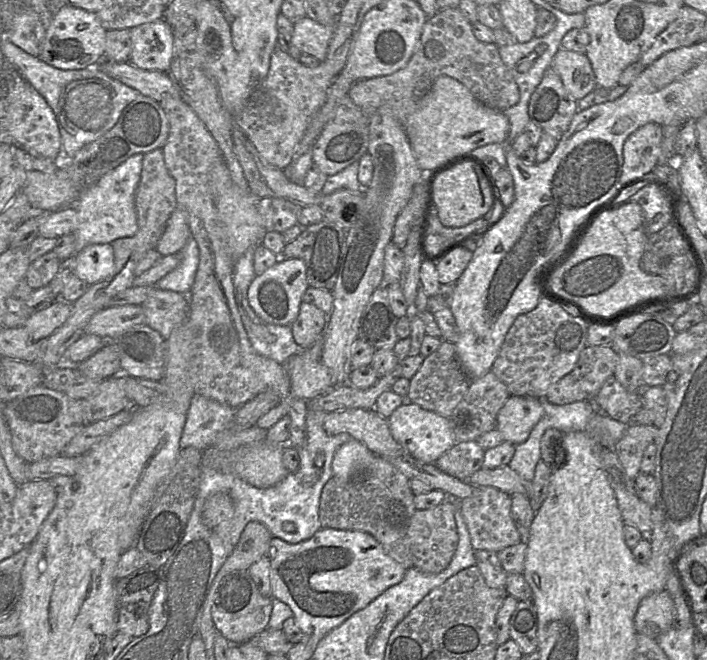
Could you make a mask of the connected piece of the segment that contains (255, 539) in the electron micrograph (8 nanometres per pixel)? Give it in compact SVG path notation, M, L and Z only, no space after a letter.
M257 521L249 522L240 538L217 572L213 583L220 581L225 575L236 570L247 570L261 557L267 556L271 536L268 529Z

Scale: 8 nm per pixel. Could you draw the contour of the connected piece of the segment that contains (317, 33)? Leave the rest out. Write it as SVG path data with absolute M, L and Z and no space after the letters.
M304 16L293 23L292 42L302 54L312 55L322 62L326 58L333 33L334 27Z

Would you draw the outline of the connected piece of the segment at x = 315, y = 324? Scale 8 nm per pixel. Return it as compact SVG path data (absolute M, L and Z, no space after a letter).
M302 301L295 321L290 325L295 342L307 349L321 339L326 328L327 315L316 306Z

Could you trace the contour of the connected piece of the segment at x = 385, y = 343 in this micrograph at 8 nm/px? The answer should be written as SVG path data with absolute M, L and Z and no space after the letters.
M377 287L366 304L358 326L358 339L375 350L393 349L399 340L396 334L398 318L391 310L387 288Z

